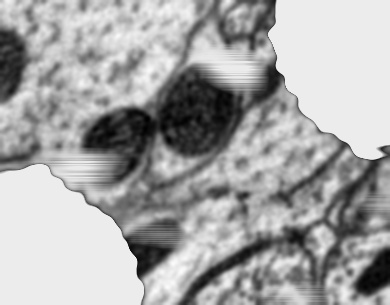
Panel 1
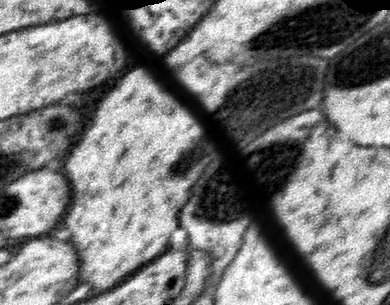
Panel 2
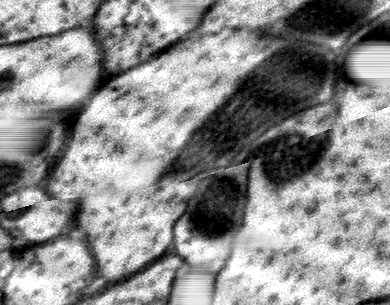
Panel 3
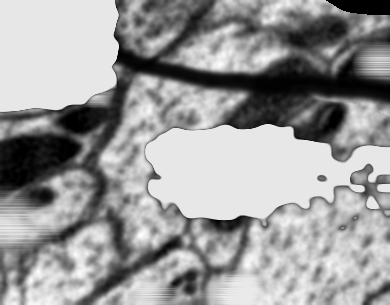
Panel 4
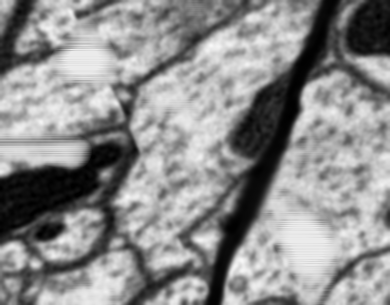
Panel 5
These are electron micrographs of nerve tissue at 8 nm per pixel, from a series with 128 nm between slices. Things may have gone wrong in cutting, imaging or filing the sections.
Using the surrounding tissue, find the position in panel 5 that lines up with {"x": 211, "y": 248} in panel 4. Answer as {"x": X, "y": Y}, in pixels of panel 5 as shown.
{"x": 206, "y": 249}

